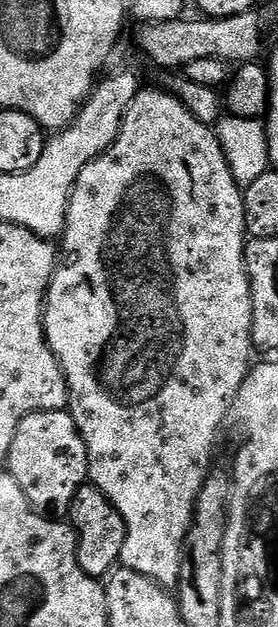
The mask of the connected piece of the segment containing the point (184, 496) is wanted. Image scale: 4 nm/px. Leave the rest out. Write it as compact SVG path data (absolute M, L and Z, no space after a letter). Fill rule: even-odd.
M141 88L130 103L130 107L124 112L124 122L112 146L101 157L96 157L89 165L82 167L82 175L78 175L76 185L72 189L72 194L68 200L66 223L64 224L64 232L62 234L64 249L66 252L72 253L72 258L69 261L61 260L57 264L56 270L52 273L52 281L48 285L48 293L44 296L43 318L44 339L47 341L52 354L58 359L60 370L64 372L64 378L68 384L67 412L72 414L74 423L86 443L86 451L88 452L88 481L96 485L98 491L102 491L102 495L106 495L106 499L110 499L110 503L116 508L118 515L122 515L122 519L126 523L126 543L122 543L122 555L120 556L119 564L129 568L130 571L136 571L142 576L149 577L150 580L163 587L174 587L180 581L180 564L182 563L184 540L188 534L188 528L192 525L192 512L196 506L198 491L202 491L204 480L208 478L209 472L213 468L212 448L216 445L216 436L220 433L220 424L223 421L225 424L226 418L229 416L232 400L238 395L242 383L247 379L250 370L253 368L254 360L252 361L252 353L254 354L254 346L252 343L252 281L248 277L248 265L244 262L246 230L244 227L244 195L242 186L234 179L234 175L226 163L226 155L222 151L220 141L216 137L215 132L198 119L194 119L194 115L190 115L190 111L186 111L184 104L174 94L170 91L165 91L163 88L161 89Z

